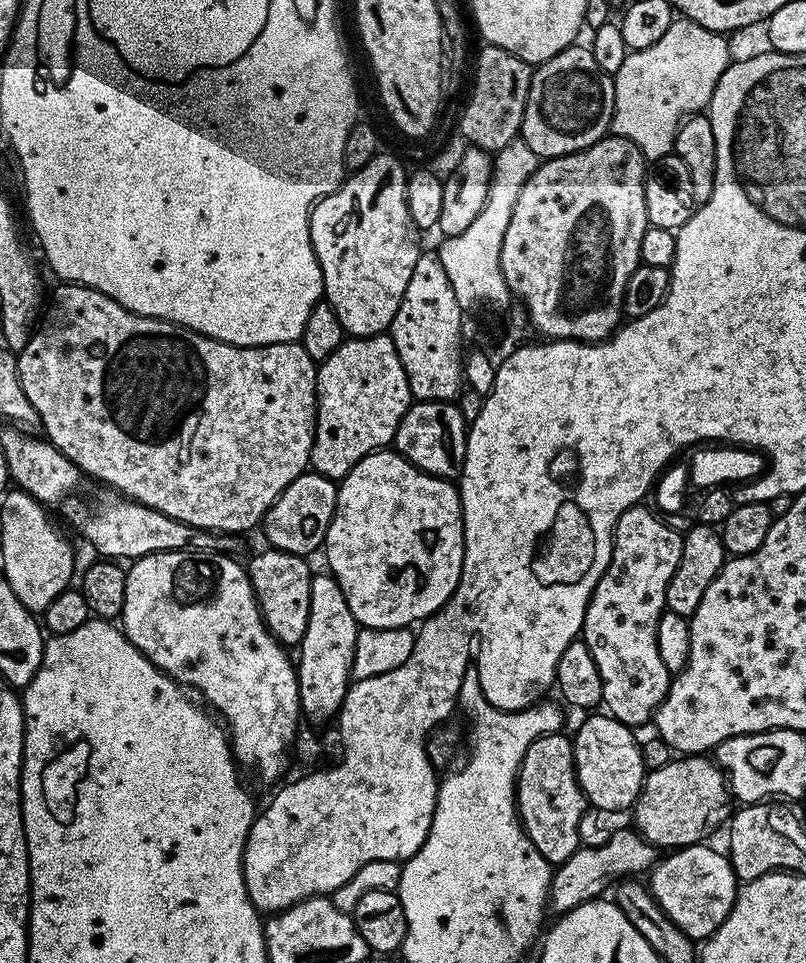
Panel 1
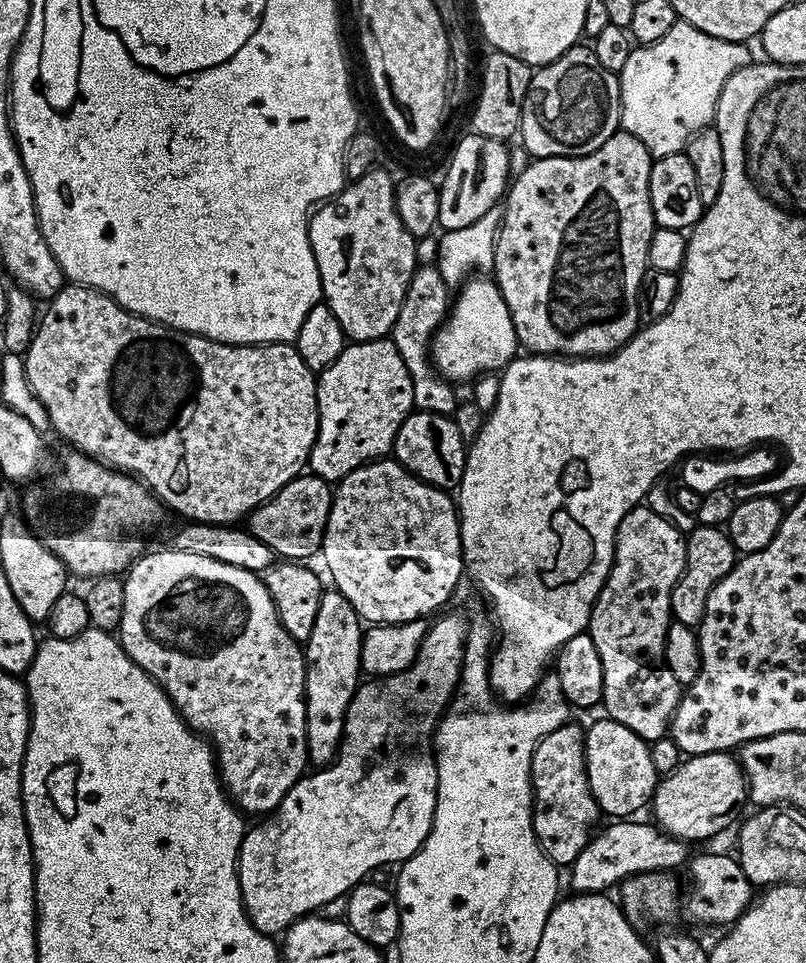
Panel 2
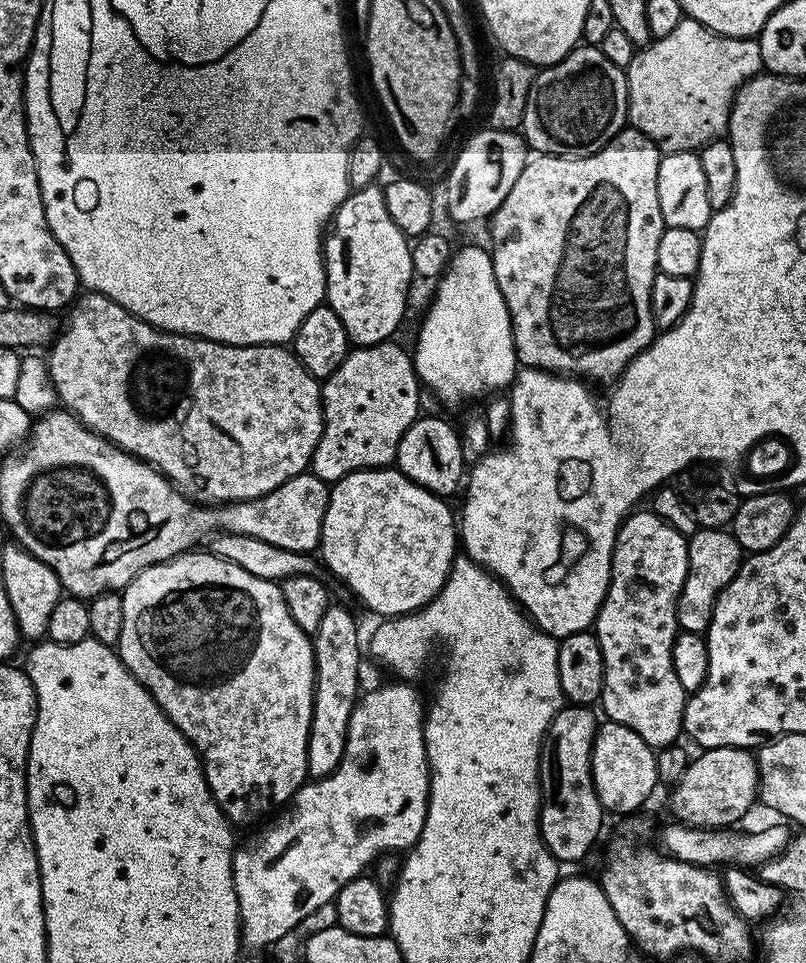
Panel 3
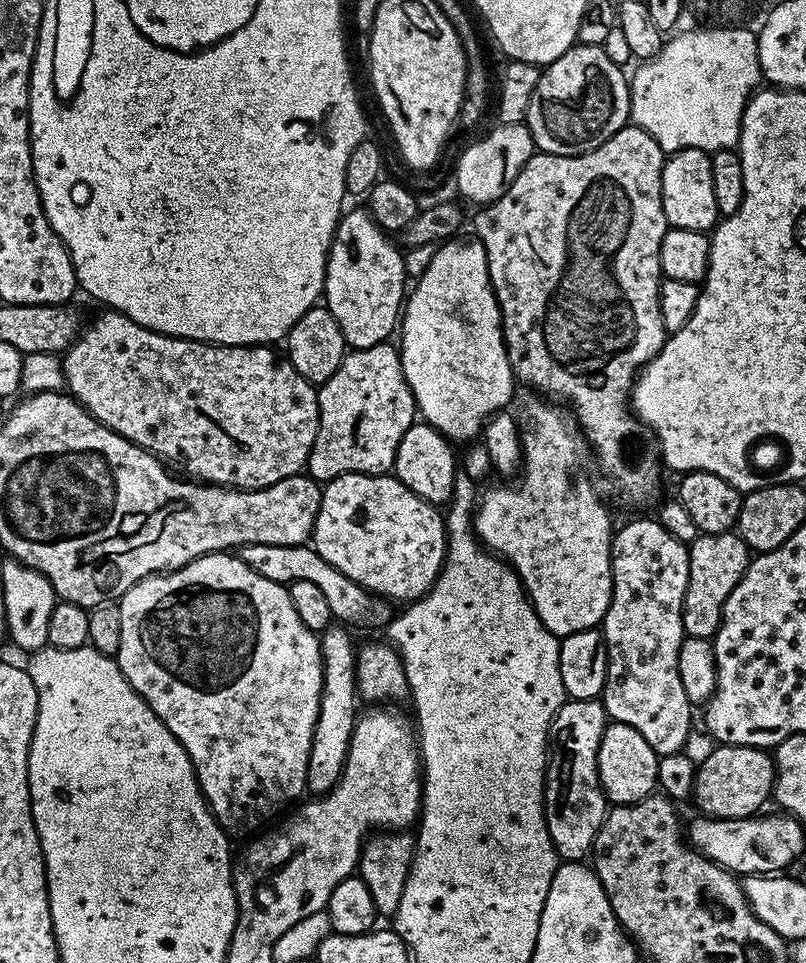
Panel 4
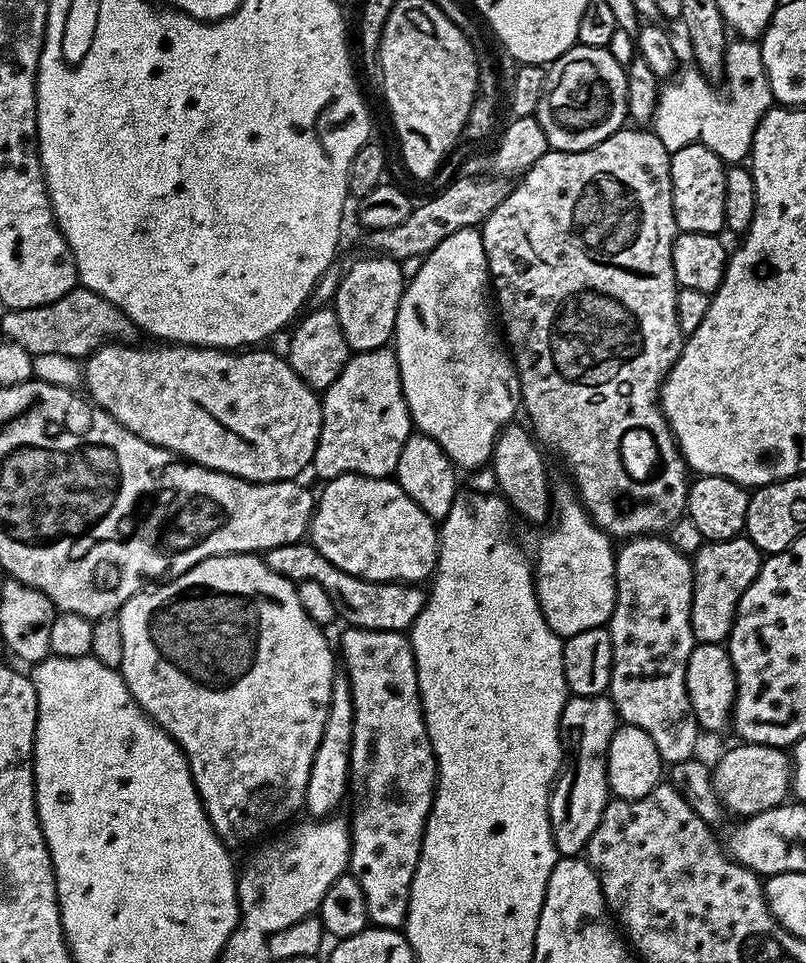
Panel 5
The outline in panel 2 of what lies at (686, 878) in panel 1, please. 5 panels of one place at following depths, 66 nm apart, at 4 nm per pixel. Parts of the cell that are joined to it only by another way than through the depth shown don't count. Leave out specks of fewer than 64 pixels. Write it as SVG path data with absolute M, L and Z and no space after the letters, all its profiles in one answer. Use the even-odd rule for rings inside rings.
M704 852L701 856L693 855L686 865L688 872L688 888L686 884L686 912L692 920L697 920L700 924L724 924L731 926L748 908L754 900L754 887L750 883L746 874L740 868L735 855L723 856L720 852Z

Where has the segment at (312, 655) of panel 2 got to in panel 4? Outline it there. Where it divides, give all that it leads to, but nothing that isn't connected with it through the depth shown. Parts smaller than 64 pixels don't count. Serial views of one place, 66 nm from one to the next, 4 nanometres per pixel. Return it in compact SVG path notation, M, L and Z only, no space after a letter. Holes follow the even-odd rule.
M333 626L319 633L322 654L322 698L318 718L314 722L314 738L310 742L310 762L306 770L306 788L309 793L329 792L344 772L352 731L356 729L358 689L356 686L356 650L347 627Z

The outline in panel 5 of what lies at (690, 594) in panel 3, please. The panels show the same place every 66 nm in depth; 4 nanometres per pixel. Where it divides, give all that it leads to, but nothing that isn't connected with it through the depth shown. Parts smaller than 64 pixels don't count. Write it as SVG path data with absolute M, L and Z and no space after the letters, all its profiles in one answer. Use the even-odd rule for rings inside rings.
M741 534L729 540L709 540L691 557L692 609L690 626L696 644L724 644L736 617L736 607L746 594L746 586L758 578L762 553L747 535Z

